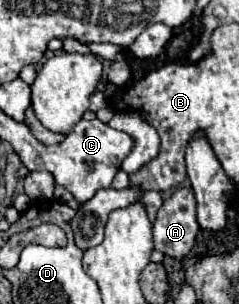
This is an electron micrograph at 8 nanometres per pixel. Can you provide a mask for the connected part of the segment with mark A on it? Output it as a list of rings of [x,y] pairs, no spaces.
[[[178,188],[158,210],[154,222],[156,250],[182,260],[196,244],[196,198],[190,188]]]

